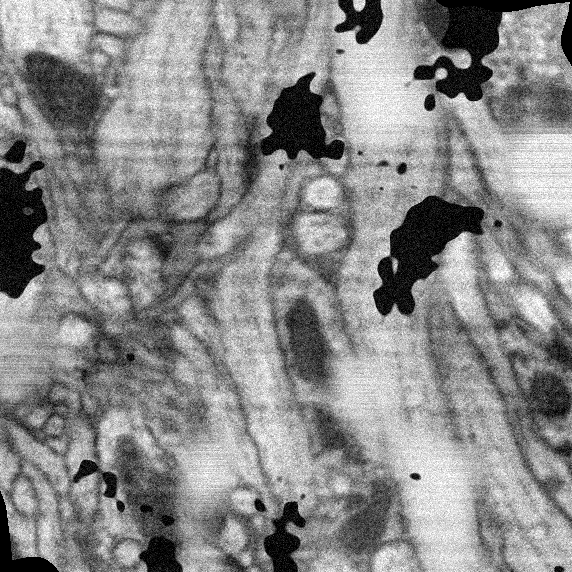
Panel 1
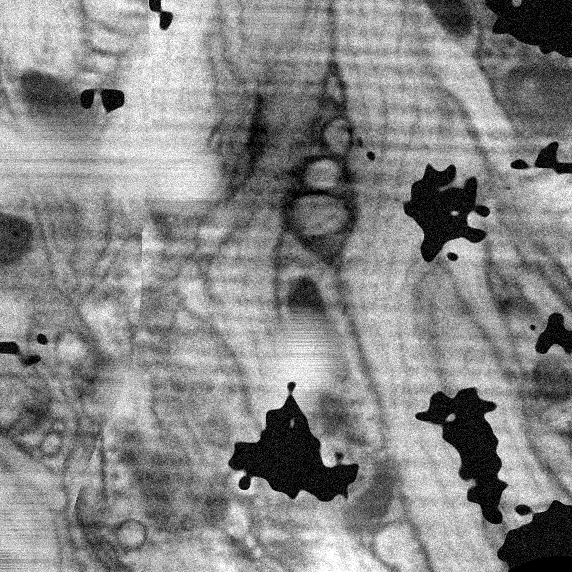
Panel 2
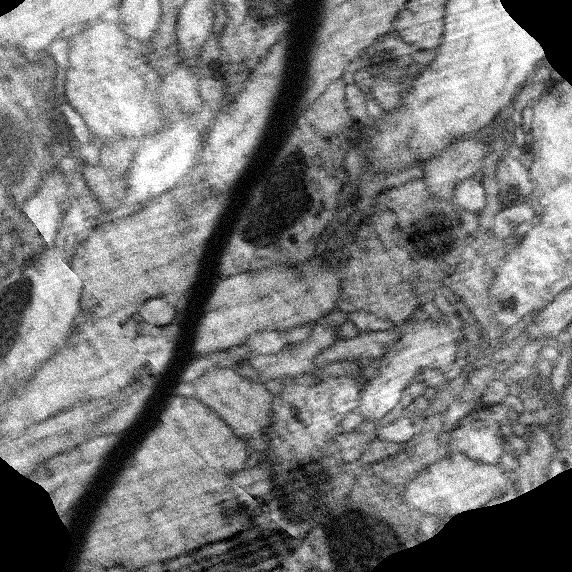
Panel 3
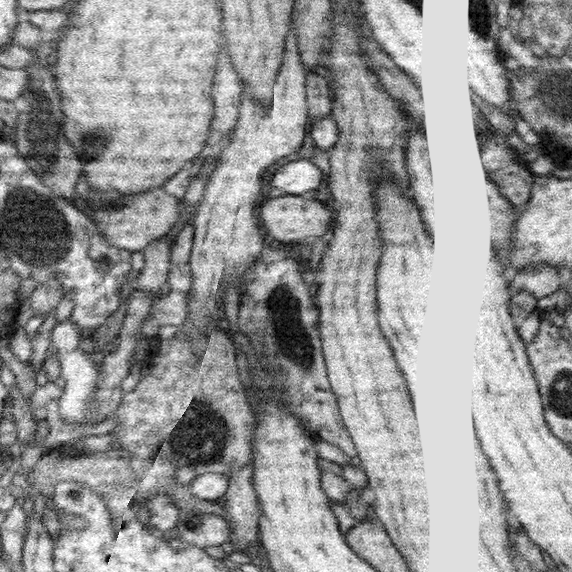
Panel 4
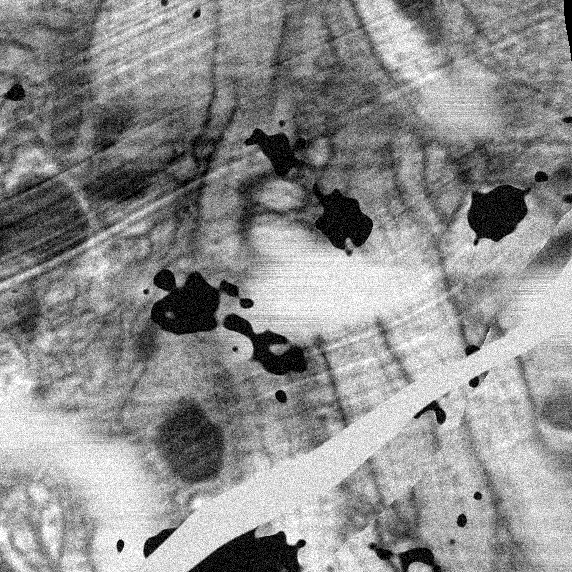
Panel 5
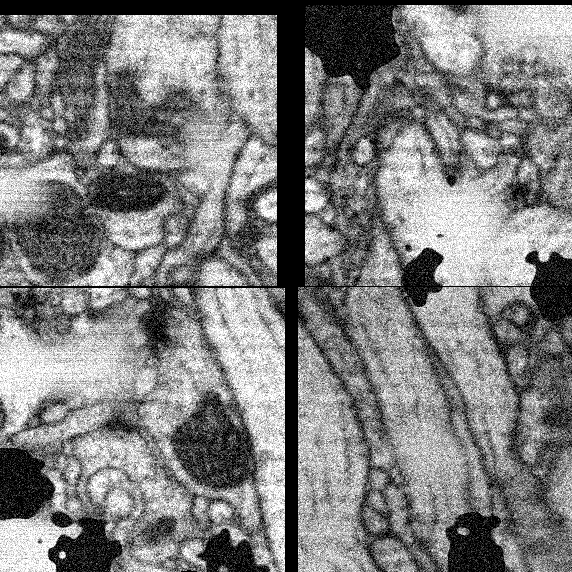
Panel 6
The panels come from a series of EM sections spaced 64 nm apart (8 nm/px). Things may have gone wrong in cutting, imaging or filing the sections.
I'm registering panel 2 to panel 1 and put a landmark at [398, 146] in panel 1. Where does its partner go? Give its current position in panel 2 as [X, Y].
[401, 127]

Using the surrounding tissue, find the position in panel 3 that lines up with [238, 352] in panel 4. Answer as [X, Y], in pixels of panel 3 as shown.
[336, 243]

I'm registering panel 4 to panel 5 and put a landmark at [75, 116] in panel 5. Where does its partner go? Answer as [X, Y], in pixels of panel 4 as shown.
[51, 130]

